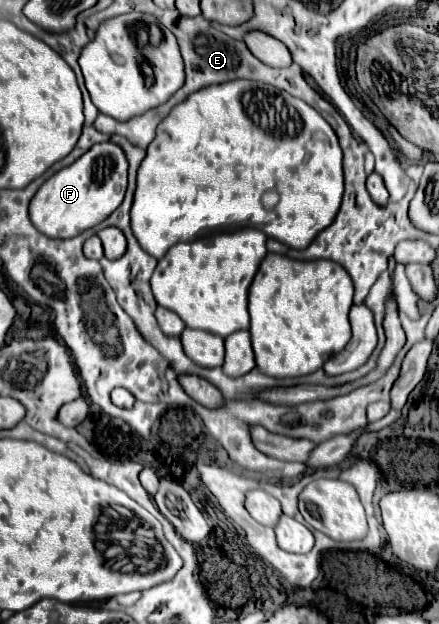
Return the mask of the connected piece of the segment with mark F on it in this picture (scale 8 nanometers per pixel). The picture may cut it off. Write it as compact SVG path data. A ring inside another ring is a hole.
M101 142L85 152L71 166L53 174L33 196L29 216L35 228L51 238L73 238L83 230L101 224L123 202L127 190L127 160L113 142Z

